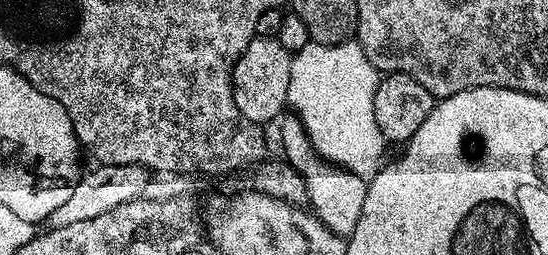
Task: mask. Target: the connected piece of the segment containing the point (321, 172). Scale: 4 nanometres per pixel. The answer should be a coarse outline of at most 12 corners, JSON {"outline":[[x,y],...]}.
{"outline":[[280,117],[281,148],[323,226],[348,237],[366,181],[325,160],[301,117]]}

